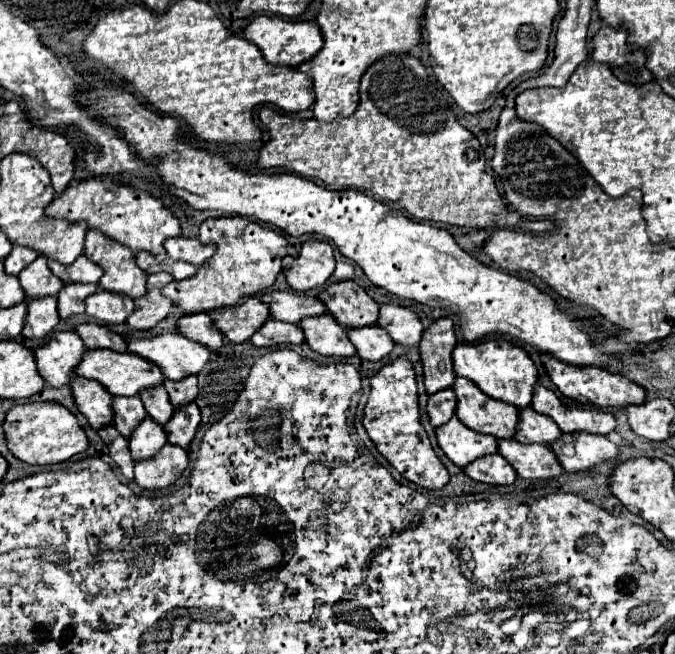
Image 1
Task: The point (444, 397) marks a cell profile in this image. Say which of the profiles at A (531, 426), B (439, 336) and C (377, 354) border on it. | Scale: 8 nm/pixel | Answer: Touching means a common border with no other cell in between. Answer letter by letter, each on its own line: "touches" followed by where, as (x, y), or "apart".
A: apart
B: touches (439, 390)
C: apart

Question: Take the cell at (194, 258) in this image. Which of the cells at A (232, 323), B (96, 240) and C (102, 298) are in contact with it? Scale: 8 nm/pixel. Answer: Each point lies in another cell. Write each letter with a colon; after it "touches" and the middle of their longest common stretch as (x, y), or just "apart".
A: apart
B: apart
C: apart

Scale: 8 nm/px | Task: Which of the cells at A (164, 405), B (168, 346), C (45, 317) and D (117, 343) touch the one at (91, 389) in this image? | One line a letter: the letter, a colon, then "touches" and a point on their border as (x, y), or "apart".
A: apart
B: apart
C: apart
D: apart

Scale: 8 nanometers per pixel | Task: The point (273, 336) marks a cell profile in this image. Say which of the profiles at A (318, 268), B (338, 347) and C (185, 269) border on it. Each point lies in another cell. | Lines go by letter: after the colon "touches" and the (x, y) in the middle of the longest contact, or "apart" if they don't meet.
A: apart
B: touches (302, 332)
C: apart

